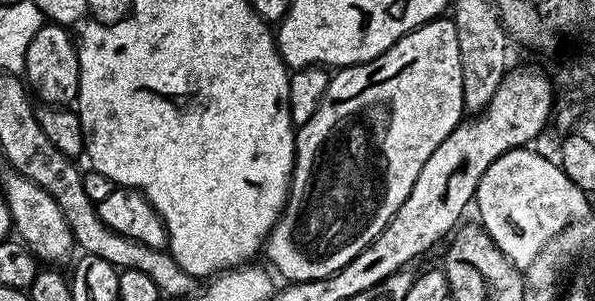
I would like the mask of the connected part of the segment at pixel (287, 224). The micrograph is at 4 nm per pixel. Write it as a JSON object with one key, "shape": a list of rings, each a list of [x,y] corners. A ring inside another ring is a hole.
{"shape":[[[454,19],[428,20],[415,31],[402,36],[393,47],[385,50],[385,54],[372,60],[366,60],[364,64],[351,64],[347,68],[338,69],[332,75],[329,86],[325,90],[325,98],[321,98],[321,106],[317,106],[317,114],[313,114],[313,118],[309,118],[309,122],[298,125],[295,133],[295,171],[287,193],[287,203],[284,204],[283,212],[279,215],[279,220],[275,223],[275,228],[268,236],[265,245],[265,256],[267,252],[272,266],[284,276],[284,281],[304,284],[310,280],[324,280],[325,277],[341,270],[349,262],[353,262],[353,258],[357,258],[357,254],[361,254],[361,250],[369,247],[383,233],[385,226],[397,214],[401,202],[405,202],[405,198],[409,198],[409,190],[413,190],[413,182],[417,182],[417,174],[421,174],[421,166],[425,166],[425,158],[429,158],[429,154],[433,154],[433,150],[437,150],[437,146],[441,146],[441,142],[445,142],[445,138],[461,123],[464,116],[461,49],[458,45],[458,30],[455,28]],[[371,100],[391,100],[391,108],[395,108],[395,112],[391,112],[391,132],[387,132],[387,164],[391,164],[391,168],[387,168],[387,200],[383,200],[383,204],[379,204],[379,208],[367,208],[367,192],[347,192],[347,184],[331,184],[331,180],[347,180],[347,176],[327,176],[327,172],[319,172],[319,164],[315,164],[315,172],[307,172],[307,156],[319,156],[319,152],[323,152],[323,140],[327,140],[327,132],[331,132],[331,124],[335,124],[335,120],[339,120],[339,116],[347,116],[347,112],[355,112],[355,108],[359,108],[359,104],[371,104]]]}

